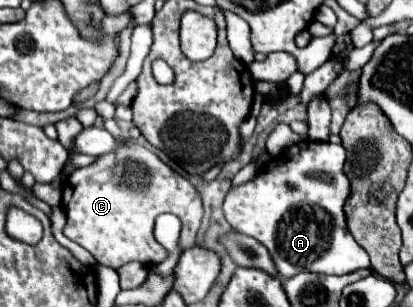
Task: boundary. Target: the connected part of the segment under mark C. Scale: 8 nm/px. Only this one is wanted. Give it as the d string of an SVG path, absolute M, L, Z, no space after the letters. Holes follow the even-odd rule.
M133 141L131 145L119 145L115 155L101 155L93 165L81 167L69 175L63 187L61 207L67 215L63 235L85 247L97 263L113 269L119 269L130 261L157 265L167 257L167 251L153 237L157 215L175 213L181 217L183 249L195 245L195 235L203 217L201 197L195 187L167 167L155 153ZM127 173L139 173L139 185L131 185L131 181L127 181Z

